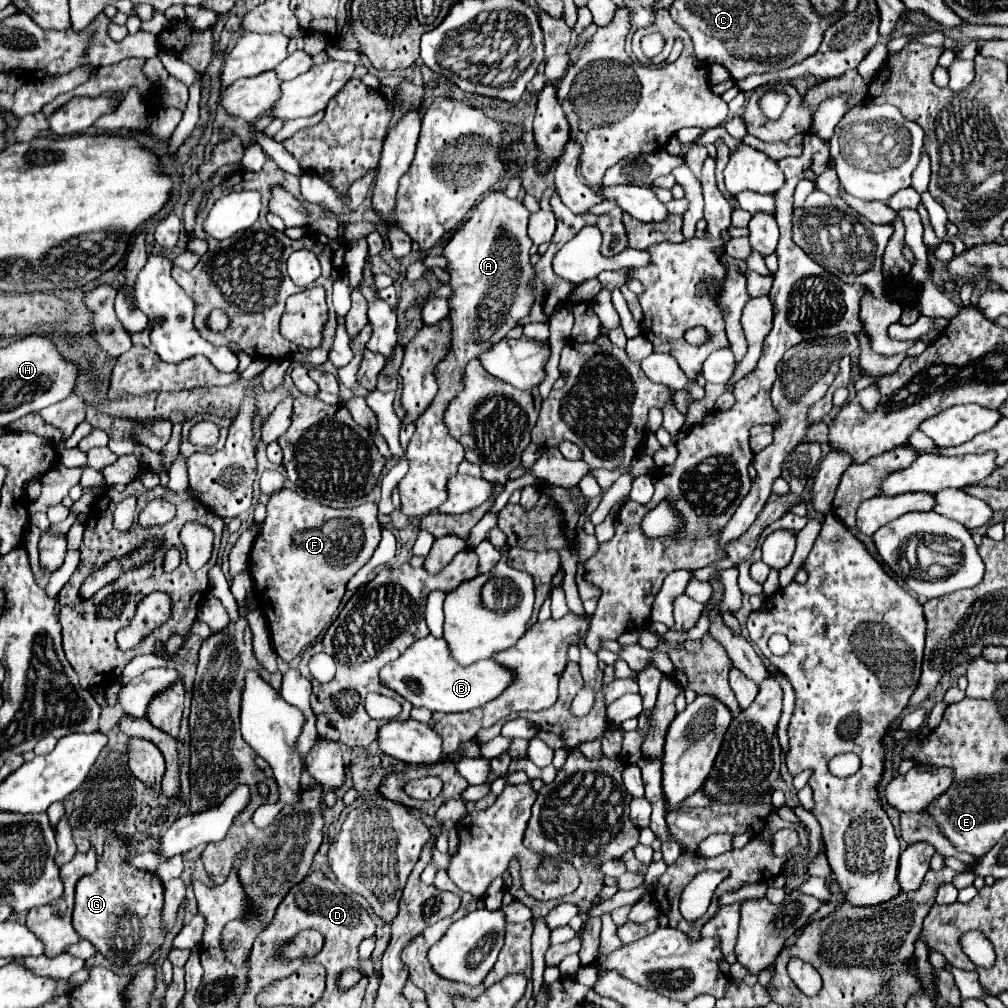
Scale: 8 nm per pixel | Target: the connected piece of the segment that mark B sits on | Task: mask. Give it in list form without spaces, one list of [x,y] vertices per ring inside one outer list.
[[[426,636],[406,648],[400,658],[380,670],[380,684],[406,698],[412,706],[428,708],[430,712],[466,712],[500,696],[512,680],[512,672],[494,660],[480,660],[470,666],[460,666],[450,660],[446,642],[442,638]]]

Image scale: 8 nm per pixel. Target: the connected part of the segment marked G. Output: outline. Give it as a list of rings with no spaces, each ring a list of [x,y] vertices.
[[[114,834],[104,844],[104,854],[94,876],[84,876],[76,886],[76,906],[72,924],[80,938],[94,944],[94,948],[114,966],[138,966],[162,946],[160,910],[164,904],[164,886],[152,872],[132,868],[126,862],[128,848]]]

